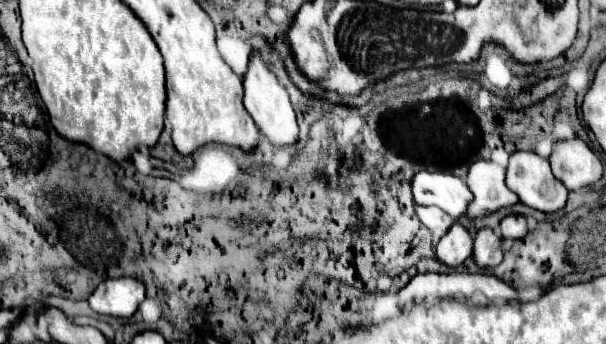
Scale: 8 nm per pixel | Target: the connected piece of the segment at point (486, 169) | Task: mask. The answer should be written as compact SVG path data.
M478 160L470 166L468 188L474 196L468 210L470 218L488 216L500 208L508 208L520 202L518 196L506 186L506 168L490 160Z

